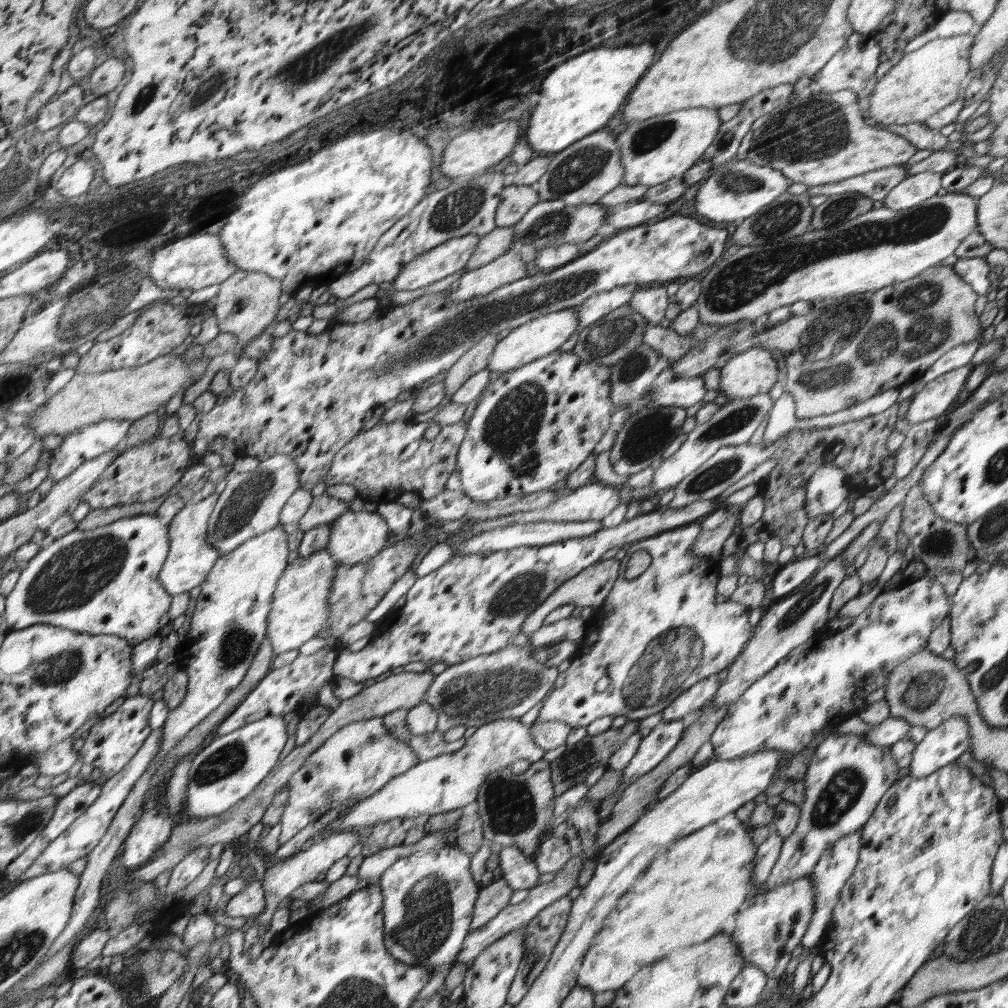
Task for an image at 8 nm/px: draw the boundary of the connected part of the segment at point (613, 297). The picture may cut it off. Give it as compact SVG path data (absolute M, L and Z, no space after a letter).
M626 284L624 288L616 287L610 291L599 292L596 296L592 296L577 308L580 313L580 328L586 328L592 323L606 317L606 314L627 305L634 296L634 291L642 288L641 284Z

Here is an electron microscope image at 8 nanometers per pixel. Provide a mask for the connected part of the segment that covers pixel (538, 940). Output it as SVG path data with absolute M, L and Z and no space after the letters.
M568 895L563 896L560 900L557 900L556 903L552 903L551 906L540 911L539 914L525 926L527 935L524 937L524 956L520 961L516 976L512 981L512 988L510 988L510 992L508 992L508 1004L513 1006L518 1005L522 1001L522 998L528 993L528 989L532 986L534 980L536 980L542 970L544 970L546 963L550 960L556 943L562 936L562 931L566 926L572 903L573 900L570 899Z

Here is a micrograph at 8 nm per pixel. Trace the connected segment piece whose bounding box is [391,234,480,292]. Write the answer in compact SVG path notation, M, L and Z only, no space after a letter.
M468 234L455 237L408 264L396 280L394 291L412 291L431 285L467 266L468 260L479 247L480 236Z

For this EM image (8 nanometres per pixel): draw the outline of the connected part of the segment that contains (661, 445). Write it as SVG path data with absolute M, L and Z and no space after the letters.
M651 403L630 416L622 425L610 454L608 454L614 472L620 476L635 475L652 466L658 467L658 464L662 462L662 454L664 454L666 447L676 436L682 434L681 428L686 418L686 408L662 406L658 403Z

